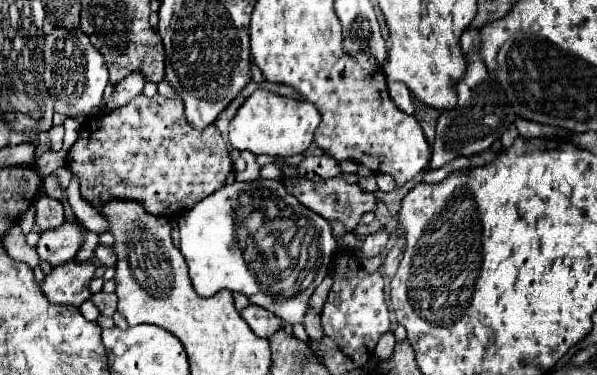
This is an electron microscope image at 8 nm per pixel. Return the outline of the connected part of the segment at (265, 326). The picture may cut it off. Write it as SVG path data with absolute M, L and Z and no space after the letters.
M248 305L240 311L242 319L250 325L250 329L258 335L258 337L270 337L274 331L278 331L278 327L282 327L284 323L270 311L258 307L258 305Z

